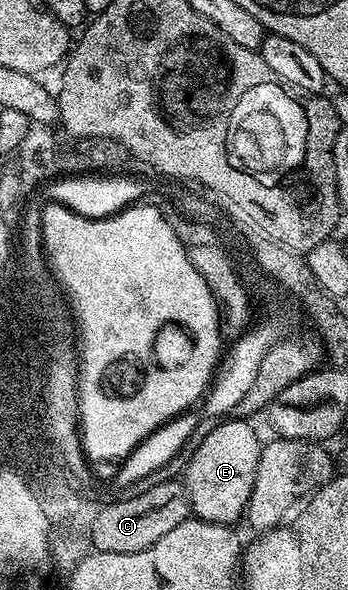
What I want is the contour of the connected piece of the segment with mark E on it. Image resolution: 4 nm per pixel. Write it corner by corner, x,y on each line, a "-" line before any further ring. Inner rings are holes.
224,420
219,424
213,425
206,440
202,440
202,444
198,444
194,456
188,461
188,467
184,469
182,481
184,489
188,491
191,513
195,517
214,524
232,526
239,518
241,521
245,517
248,509
250,492
254,488
254,476
260,459
262,438
256,435
256,430
252,427
253,423
248,420

